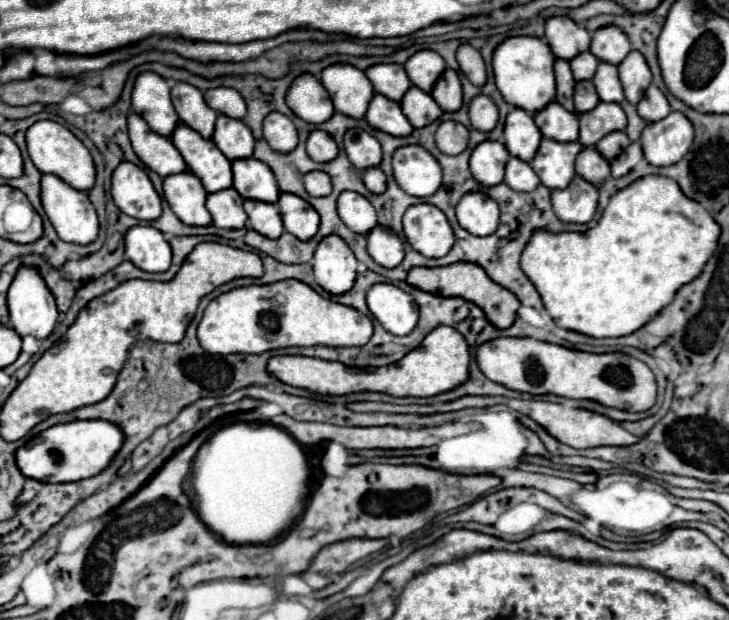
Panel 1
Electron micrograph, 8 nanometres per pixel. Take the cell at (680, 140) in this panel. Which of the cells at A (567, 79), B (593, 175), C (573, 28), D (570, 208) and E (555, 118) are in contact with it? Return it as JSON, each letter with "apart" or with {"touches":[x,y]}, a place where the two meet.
{"A":"apart","B":"apart","C":"apart","D":"apart","E":"apart"}

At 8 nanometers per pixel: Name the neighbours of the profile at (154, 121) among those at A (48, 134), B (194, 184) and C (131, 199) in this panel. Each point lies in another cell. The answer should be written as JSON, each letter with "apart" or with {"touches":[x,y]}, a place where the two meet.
{"A":"apart","B":"apart","C":"apart"}

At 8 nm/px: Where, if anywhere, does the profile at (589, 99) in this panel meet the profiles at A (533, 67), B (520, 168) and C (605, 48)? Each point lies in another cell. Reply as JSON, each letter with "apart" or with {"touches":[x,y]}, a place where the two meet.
{"A":"apart","B":"apart","C":"apart"}

